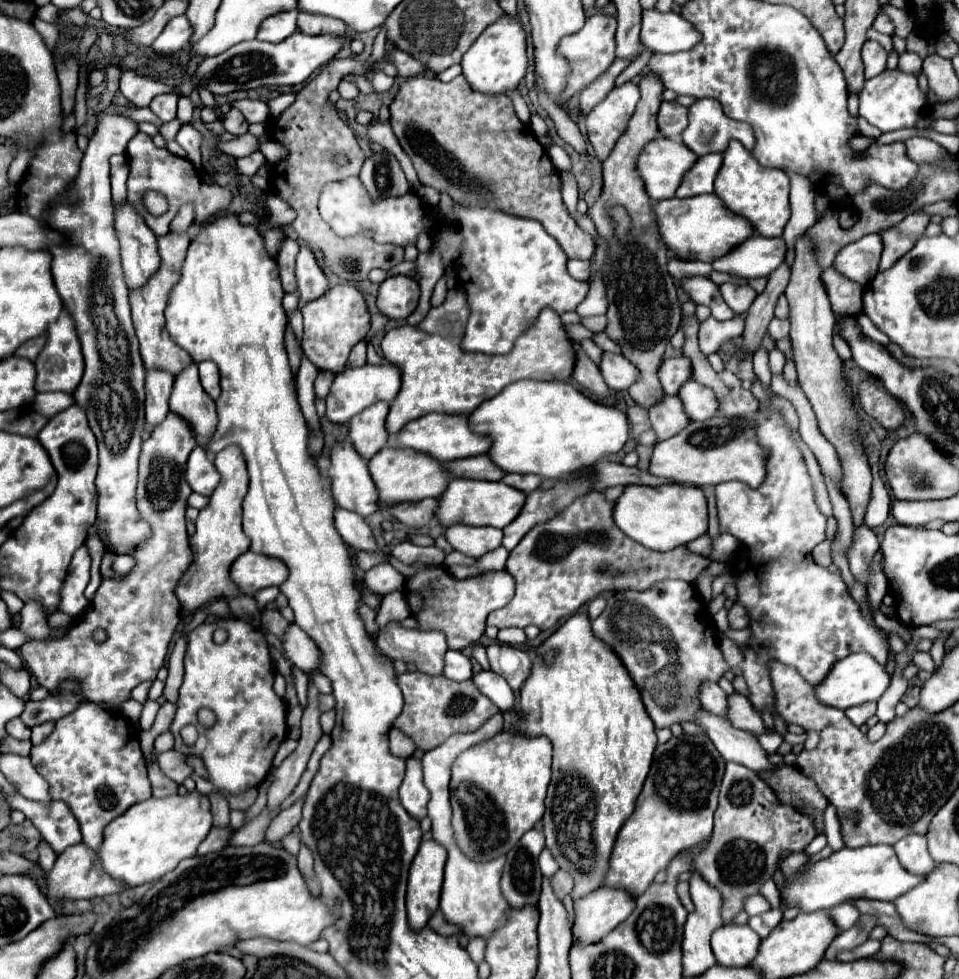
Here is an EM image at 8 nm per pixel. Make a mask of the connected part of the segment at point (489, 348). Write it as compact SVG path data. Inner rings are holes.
M455 206L455 214L465 236L457 268L471 308L461 344L467 352L507 354L515 338L533 324L545 306L563 314L575 310L585 298L589 284L567 274L567 256L539 222L509 218L499 210L463 210L463 206Z

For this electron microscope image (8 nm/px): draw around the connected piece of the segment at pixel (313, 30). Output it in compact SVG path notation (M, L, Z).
M299 12L299 20L297 26L303 34L343 34L343 30L347 28L341 20L331 18L331 16L323 16L323 14L311 14L311 12Z

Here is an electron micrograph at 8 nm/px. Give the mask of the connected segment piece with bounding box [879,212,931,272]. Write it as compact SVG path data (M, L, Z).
M915 212L907 216L903 222L899 222L899 226L893 226L891 230L881 232L883 254L879 262L879 272L891 268L903 254L907 254L915 246L915 242L923 236L925 226L929 224L929 218L931 218L929 214Z

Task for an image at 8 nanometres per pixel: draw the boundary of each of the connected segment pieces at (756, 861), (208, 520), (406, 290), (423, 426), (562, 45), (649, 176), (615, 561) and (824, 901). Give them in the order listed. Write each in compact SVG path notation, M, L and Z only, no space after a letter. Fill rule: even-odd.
M729 762L721 784L713 836L701 852L691 854L693 870L723 896L723 924L731 924L743 910L745 898L759 894L761 884L775 876L785 852L805 850L815 836L815 826L807 816L777 802L775 792L753 770Z
M229 446L215 456L213 464L221 480L215 492L211 494L209 504L199 510L199 516L195 522L197 532L195 536L191 536L191 542L189 542L193 550L193 562L175 586L175 596L183 612L195 612L197 608L209 604L213 598L237 596L239 590L229 578L229 568L237 556L249 550L249 538L245 536L241 528L241 504L243 504L243 498L247 494L247 484L249 484L243 454L239 448Z
M409 276L387 278L377 294L379 310L389 318L407 318L419 302L419 284Z
M425 414L417 420L411 420L399 434L389 436L389 446L413 448L413 450L425 452L441 462L451 462L451 460L459 460L459 458L487 454L491 448L491 438L473 432L469 428L467 414Z
M593 14L593 16L587 16L585 26L579 32L569 34L559 42L557 54L563 56L571 66L571 74L567 76L567 86L561 94L561 102L571 100L575 94L585 90L595 78L599 78L613 64L613 60L615 60L615 30L617 30L615 16Z
M663 136L647 144L647 150L639 156L639 174L647 182L647 194L653 202L673 198L683 176L697 162L697 154L687 150L679 140L667 140Z
M601 492L585 494L571 506L561 510L555 518L533 526L523 542L509 554L505 570L515 578L517 590L513 600L487 616L487 626L497 628L525 628L529 624L541 630L555 628L563 618L573 616L587 600L597 598L601 592L613 590L647 590L659 580L679 578L693 582L701 570L709 566L705 556L689 554L685 546L655 554L637 542L631 542L613 522L615 502L607 500ZM581 504L593 504L589 508ZM571 538L575 542L571 544Z
M877 844L861 848L843 848L839 852L833 852L829 858L809 866L807 872L801 870L797 876L785 878L781 898L787 902L787 906L801 906L801 912L815 912L815 910L829 910L835 904L857 898L893 902L895 898L915 888L923 880L925 880L923 874L909 874L899 864L893 846Z

